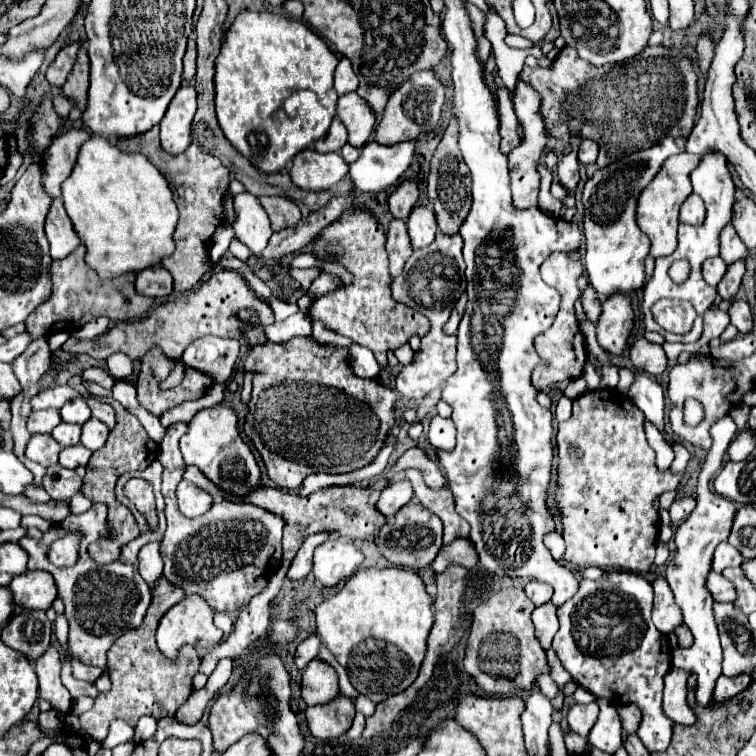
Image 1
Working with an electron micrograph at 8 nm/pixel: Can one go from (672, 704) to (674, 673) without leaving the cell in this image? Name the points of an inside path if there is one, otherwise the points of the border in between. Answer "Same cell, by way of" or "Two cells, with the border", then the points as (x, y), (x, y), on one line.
Same cell, by way of (677, 689)

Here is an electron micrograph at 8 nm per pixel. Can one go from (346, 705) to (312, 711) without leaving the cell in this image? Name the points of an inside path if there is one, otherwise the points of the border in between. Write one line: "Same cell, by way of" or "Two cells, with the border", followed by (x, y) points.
Same cell, by way of (329, 709)

